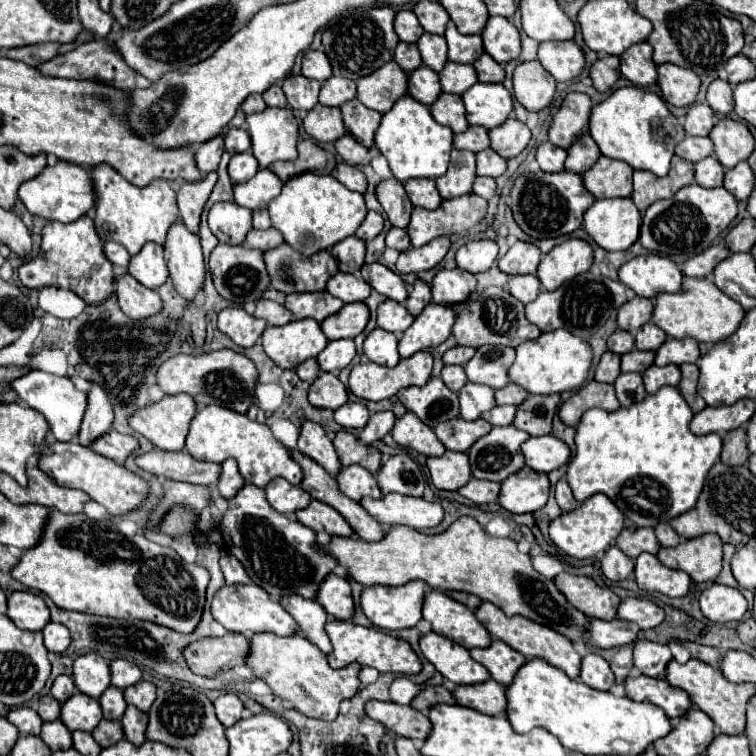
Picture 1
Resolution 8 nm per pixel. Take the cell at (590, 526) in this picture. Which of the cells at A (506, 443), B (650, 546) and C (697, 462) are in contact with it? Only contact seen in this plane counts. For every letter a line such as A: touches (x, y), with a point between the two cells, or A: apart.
A: apart
B: touches (619, 534)
C: touches (609, 499)

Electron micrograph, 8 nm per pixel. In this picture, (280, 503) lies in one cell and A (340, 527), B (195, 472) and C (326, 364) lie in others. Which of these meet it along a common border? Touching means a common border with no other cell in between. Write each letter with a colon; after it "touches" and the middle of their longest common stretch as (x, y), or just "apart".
A: touches (303, 508)
B: apart
C: apart

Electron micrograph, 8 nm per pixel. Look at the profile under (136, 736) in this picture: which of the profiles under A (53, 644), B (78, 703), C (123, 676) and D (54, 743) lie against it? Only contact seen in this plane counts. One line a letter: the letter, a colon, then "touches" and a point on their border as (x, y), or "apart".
A: apart
B: apart
C: apart
D: apart

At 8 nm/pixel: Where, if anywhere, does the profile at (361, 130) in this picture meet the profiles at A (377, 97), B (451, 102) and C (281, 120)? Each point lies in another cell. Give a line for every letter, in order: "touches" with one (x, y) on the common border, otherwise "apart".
A: touches (368, 106)
B: apart
C: apart

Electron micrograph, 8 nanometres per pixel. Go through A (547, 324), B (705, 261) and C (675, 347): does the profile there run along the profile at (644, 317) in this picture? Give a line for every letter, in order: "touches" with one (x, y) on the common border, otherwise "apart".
A: touches (620, 307)
B: apart
C: apart

